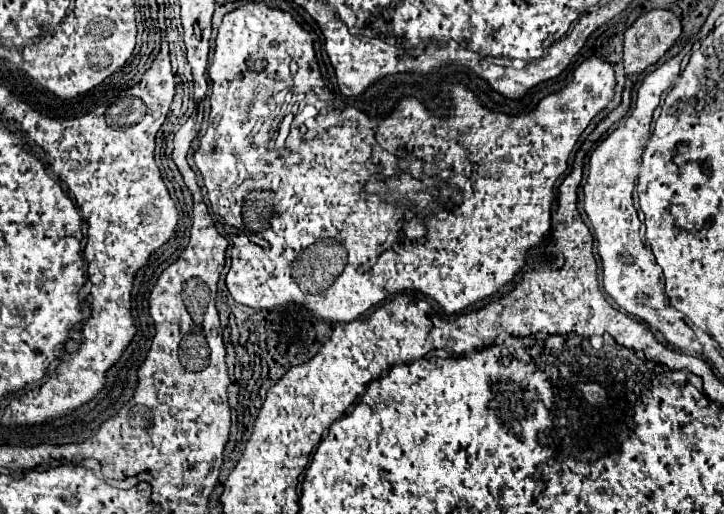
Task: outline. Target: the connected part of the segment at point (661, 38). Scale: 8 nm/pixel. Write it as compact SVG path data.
M653 9L653 11L647 11L643 13L627 31L625 31L625 41L623 41L623 65L625 65L625 77L627 77L627 85L623 89L623 101L621 105L611 111L599 125L597 129L591 133L591 135L603 135L609 125L617 123L619 119L625 117L625 113L629 111L629 105L631 105L631 89L637 81L637 77L653 63L659 61L659 57L677 41L677 37L681 35L681 21L679 17L673 13L673 11L667 11L667 9Z

